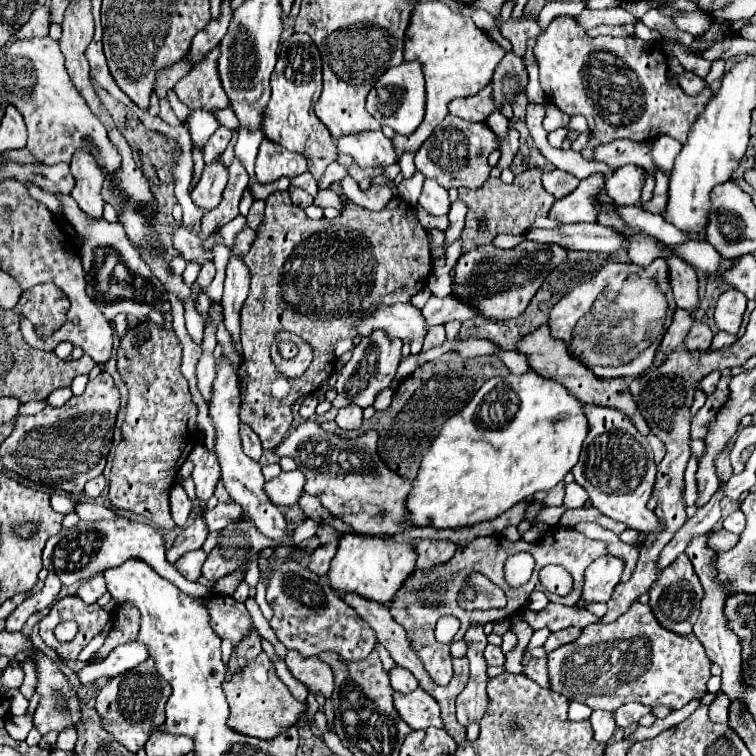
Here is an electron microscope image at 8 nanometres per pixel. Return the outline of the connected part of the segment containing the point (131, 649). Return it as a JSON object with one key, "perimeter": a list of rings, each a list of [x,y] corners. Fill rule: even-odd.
{"perimeter":[[[130,642],[130,644],[124,644],[124,646],[118,646],[114,648],[108,658],[100,664],[86,664],[78,674],[80,674],[80,682],[82,684],[90,684],[94,682],[96,678],[100,676],[118,676],[118,674],[124,674],[132,668],[136,668],[140,662],[144,662],[148,658],[148,652],[146,652],[146,646],[142,644],[136,644],[136,642]]]}

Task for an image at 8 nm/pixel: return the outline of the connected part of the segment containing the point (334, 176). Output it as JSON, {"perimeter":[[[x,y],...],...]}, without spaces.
{"perimeter":[[[332,162],[332,164],[326,168],[326,174],[322,176],[322,182],[320,182],[318,186],[320,186],[320,188],[328,188],[330,182],[340,182],[340,180],[346,178],[346,176],[348,176],[348,170],[346,170],[342,164]]]}

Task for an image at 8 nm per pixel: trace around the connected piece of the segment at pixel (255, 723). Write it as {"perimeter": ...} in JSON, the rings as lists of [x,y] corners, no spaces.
{"perimeter":[[[264,652],[248,662],[242,674],[232,676],[232,680],[224,684],[224,694],[230,704],[230,728],[256,738],[272,738],[274,734],[280,734],[284,728],[296,724],[296,720],[306,710],[306,704],[296,700],[288,686],[276,676],[274,666]]]}

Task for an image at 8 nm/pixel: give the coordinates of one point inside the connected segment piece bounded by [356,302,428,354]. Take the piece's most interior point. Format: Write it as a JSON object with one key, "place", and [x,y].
{"place":[404,321]}

